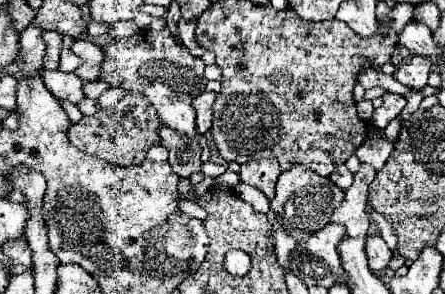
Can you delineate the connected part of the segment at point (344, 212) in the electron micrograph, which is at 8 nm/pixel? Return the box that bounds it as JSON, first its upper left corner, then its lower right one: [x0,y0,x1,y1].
[331,164,377,238]

